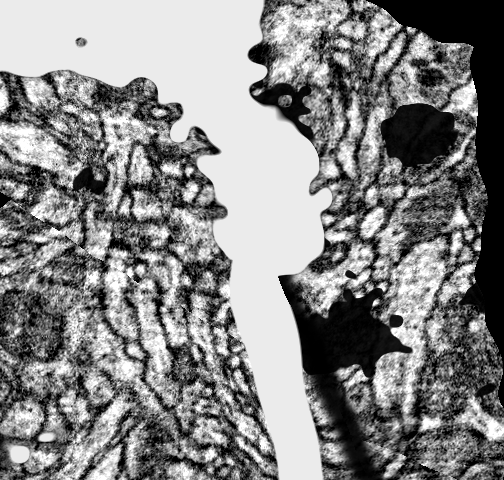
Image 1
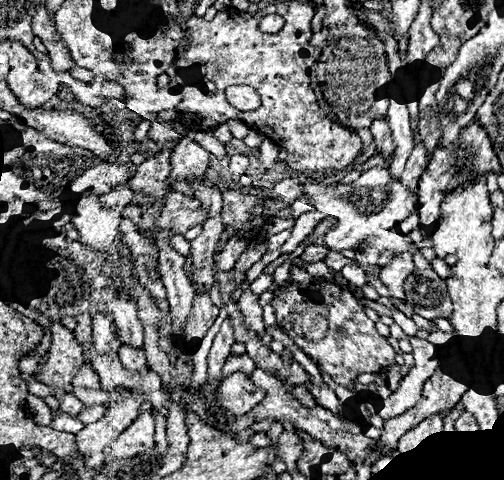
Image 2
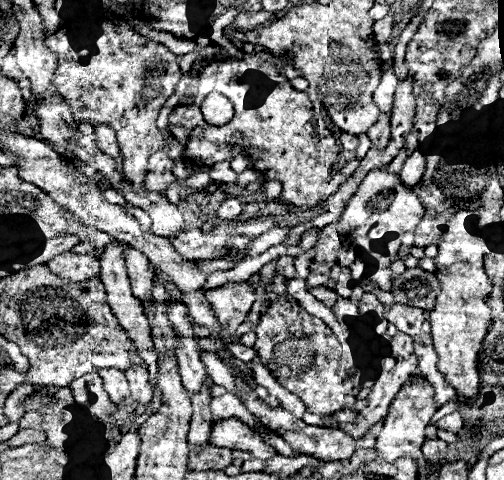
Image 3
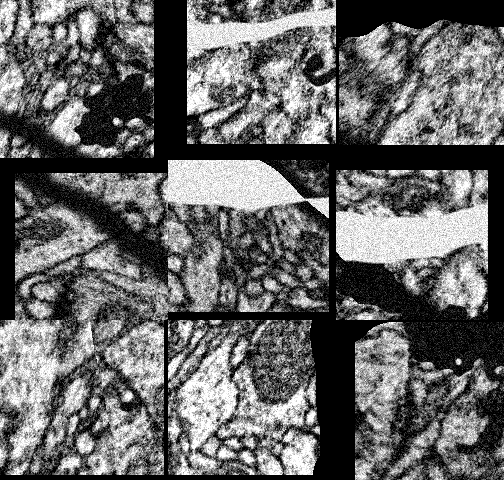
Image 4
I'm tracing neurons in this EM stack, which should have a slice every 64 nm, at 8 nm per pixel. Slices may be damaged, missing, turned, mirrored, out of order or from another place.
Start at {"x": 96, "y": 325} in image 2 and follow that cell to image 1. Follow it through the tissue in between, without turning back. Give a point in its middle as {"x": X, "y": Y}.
{"x": 73, "y": 406}

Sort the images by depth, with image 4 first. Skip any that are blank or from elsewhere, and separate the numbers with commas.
4, 3, 1, 2

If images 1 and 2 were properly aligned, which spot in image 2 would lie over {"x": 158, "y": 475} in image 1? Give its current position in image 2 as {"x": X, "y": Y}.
{"x": 195, "y": 446}

